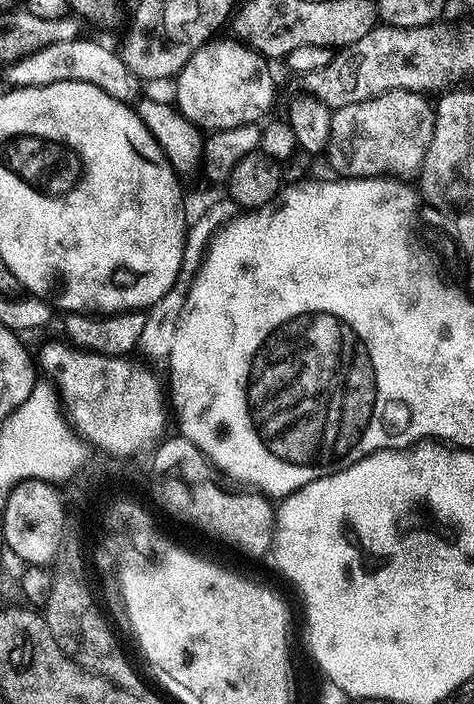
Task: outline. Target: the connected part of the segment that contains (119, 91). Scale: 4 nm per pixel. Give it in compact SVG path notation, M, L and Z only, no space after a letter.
M77 38L48 45L31 53L20 66L20 76L24 79L21 81L31 81L32 84L53 84L67 80L90 82L90 86L98 86L106 90L110 98L118 98L123 104L130 105L135 105L142 96L140 93L142 81L123 64L119 51L112 50L111 52L106 45L99 44L96 40Z

